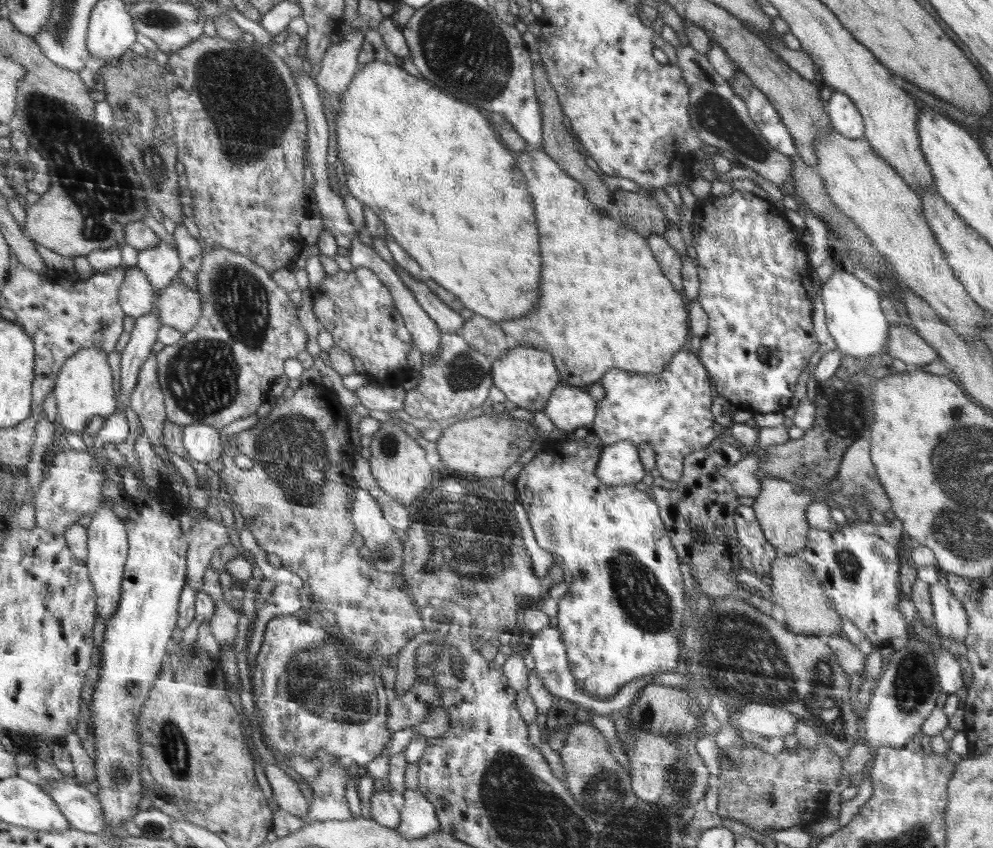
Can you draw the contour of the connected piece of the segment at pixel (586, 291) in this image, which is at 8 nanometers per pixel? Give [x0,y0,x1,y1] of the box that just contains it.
[500,152,688,386]

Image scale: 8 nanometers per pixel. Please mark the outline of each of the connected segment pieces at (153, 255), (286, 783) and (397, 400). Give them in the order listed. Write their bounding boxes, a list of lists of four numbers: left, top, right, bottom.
[[137,240,185,295],[264,763,310,820],[355,382,406,413]]

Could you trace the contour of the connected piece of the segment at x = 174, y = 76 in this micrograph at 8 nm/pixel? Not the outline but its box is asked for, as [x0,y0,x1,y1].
[165,34,308,272]

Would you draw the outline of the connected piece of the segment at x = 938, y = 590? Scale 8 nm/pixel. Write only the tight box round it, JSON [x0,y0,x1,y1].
[930,582,968,641]

